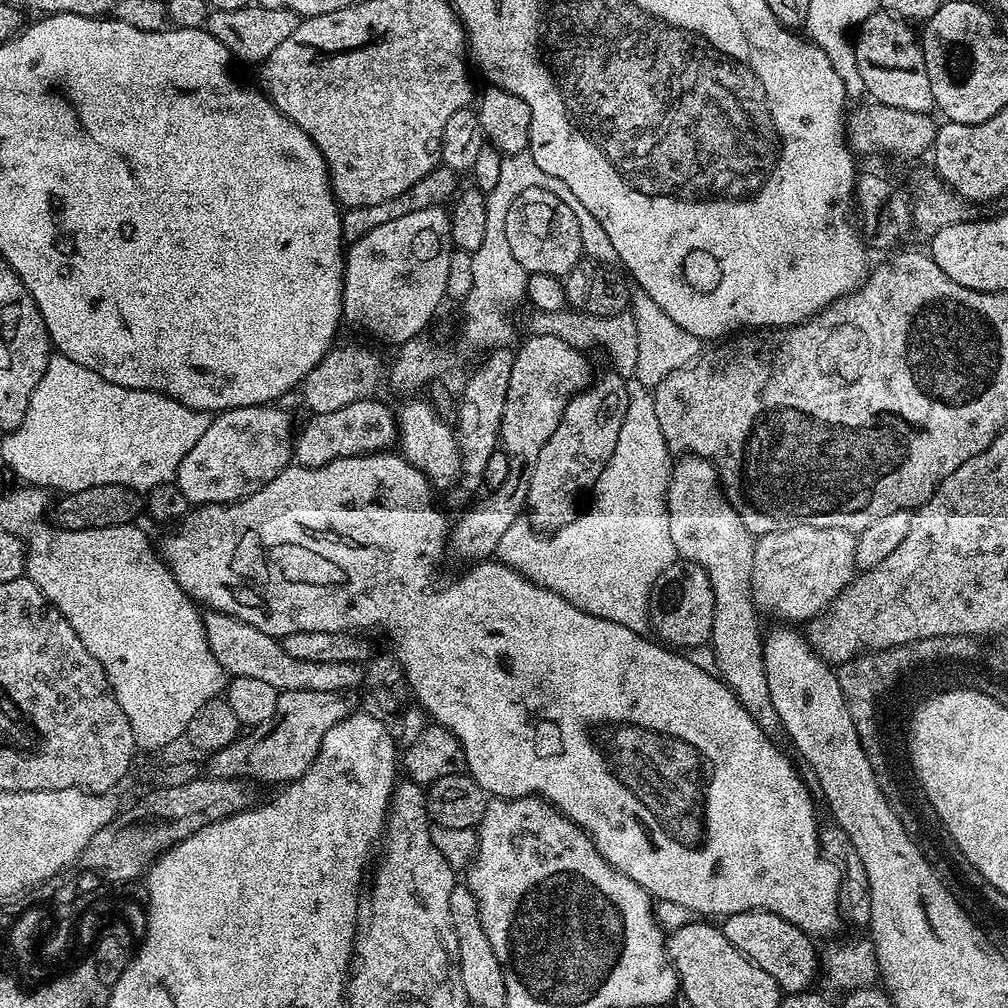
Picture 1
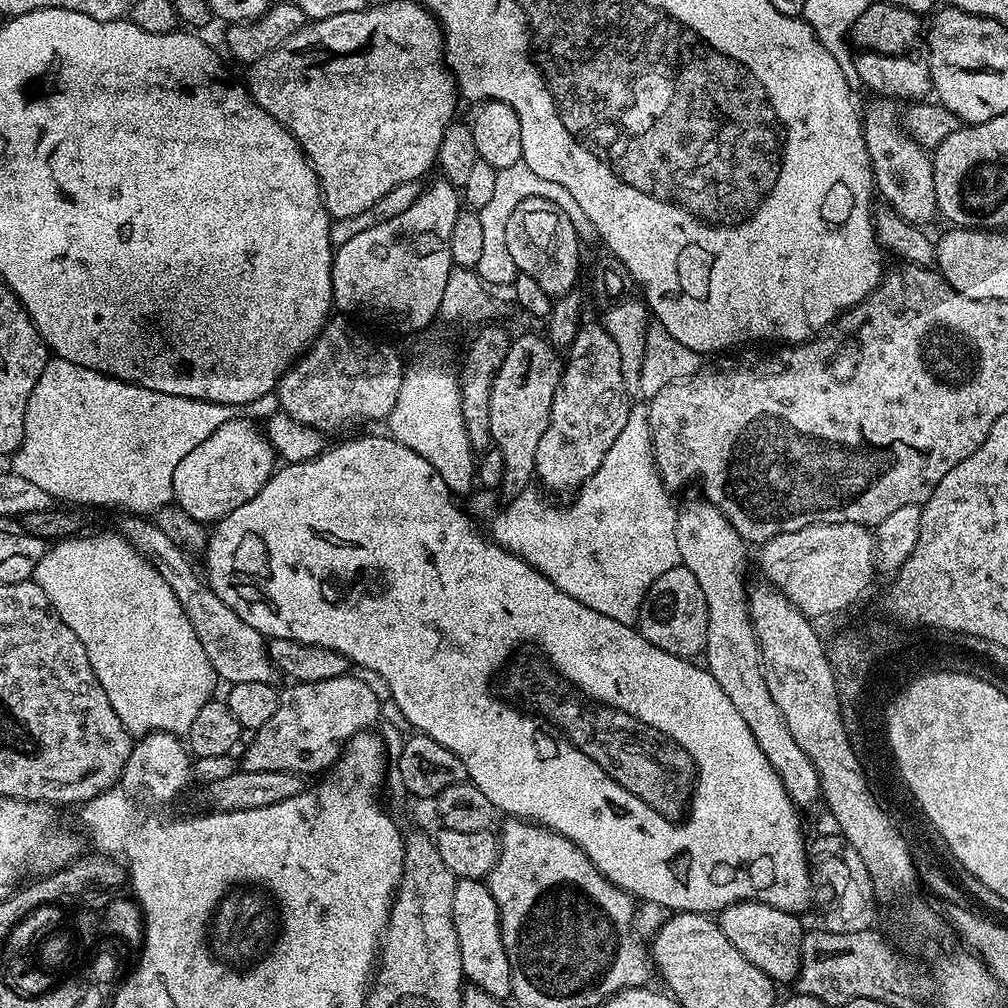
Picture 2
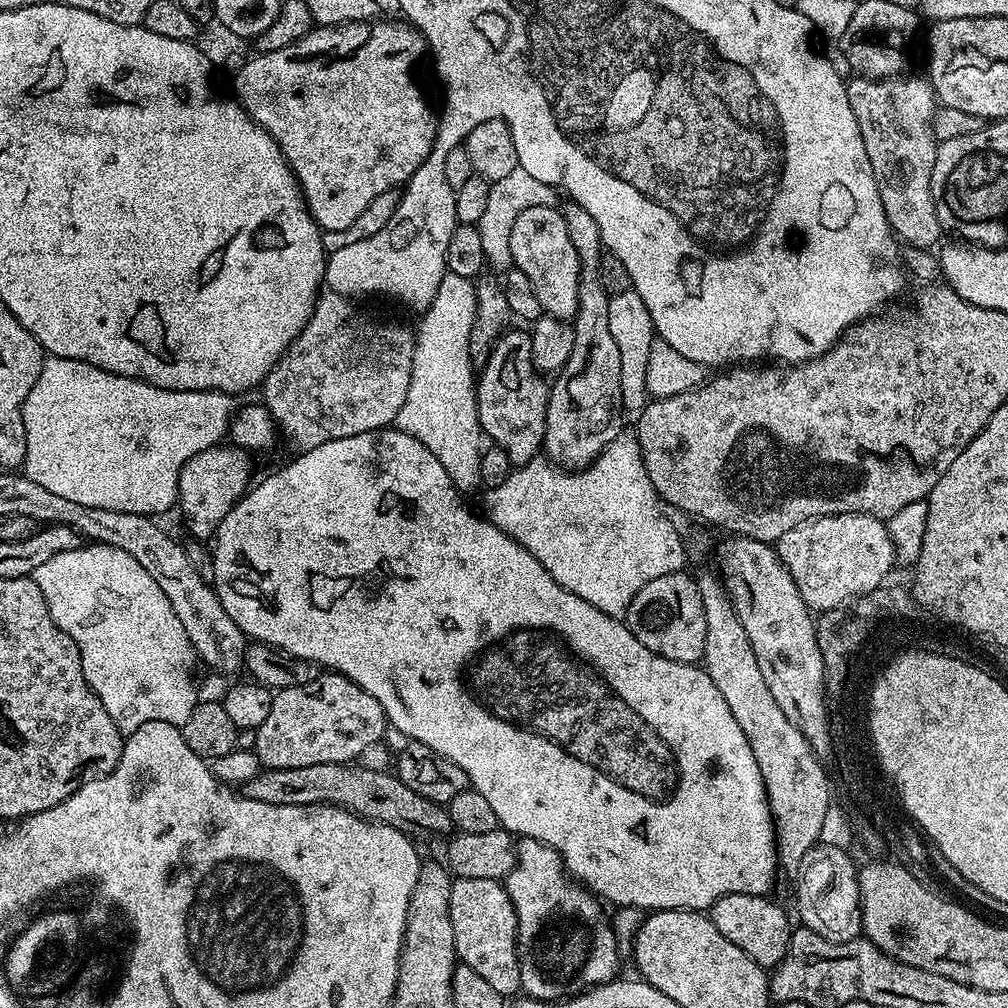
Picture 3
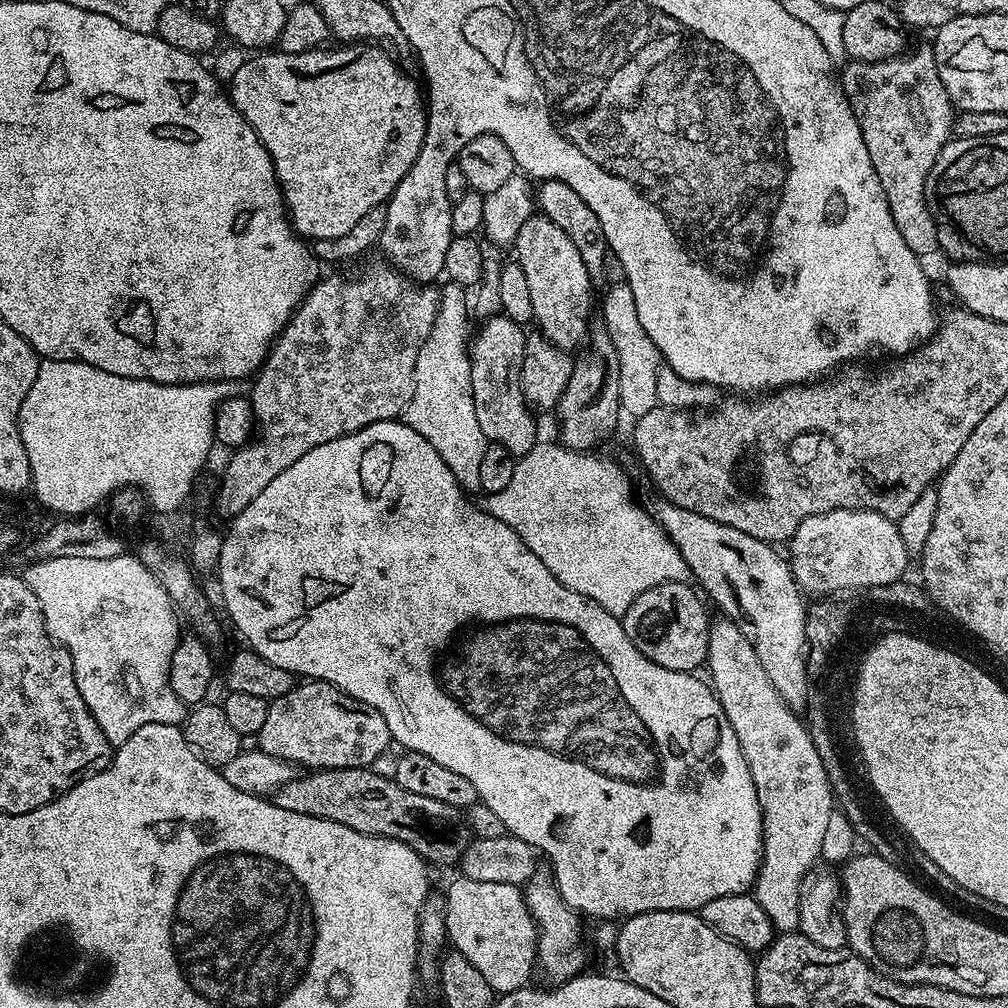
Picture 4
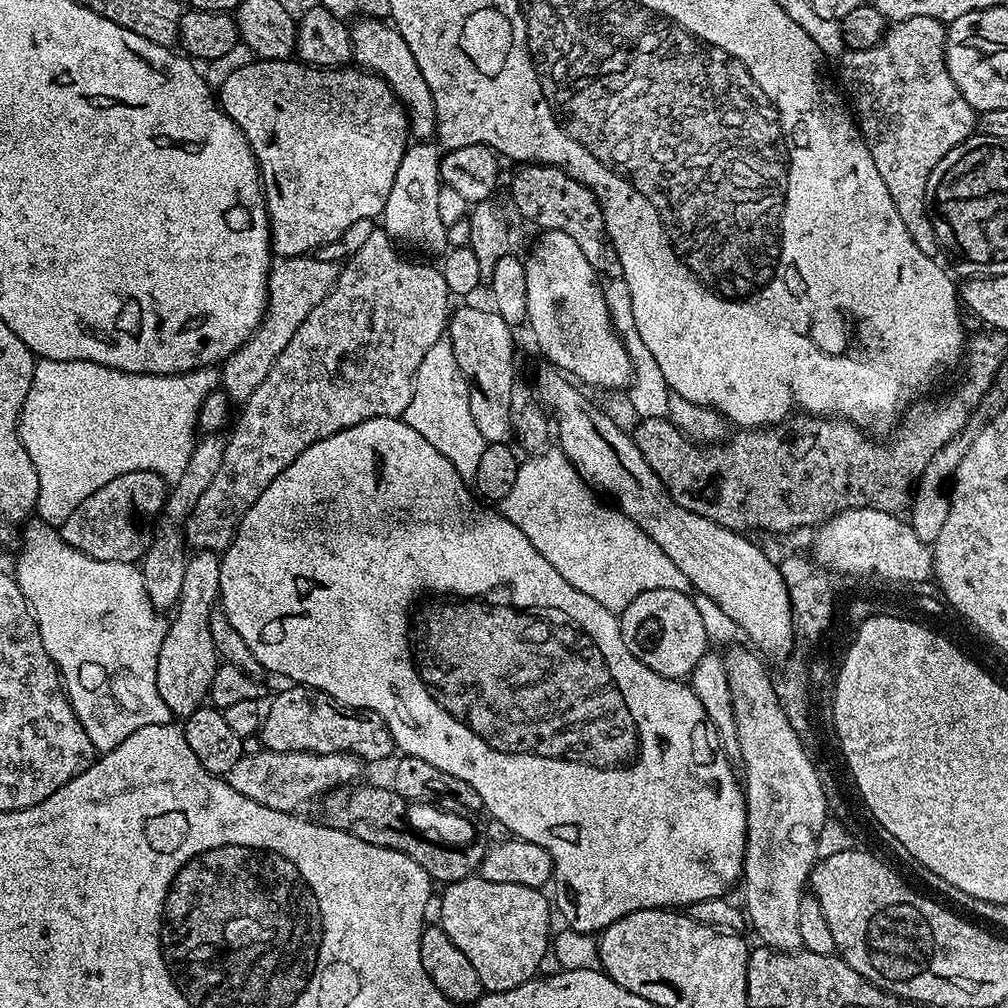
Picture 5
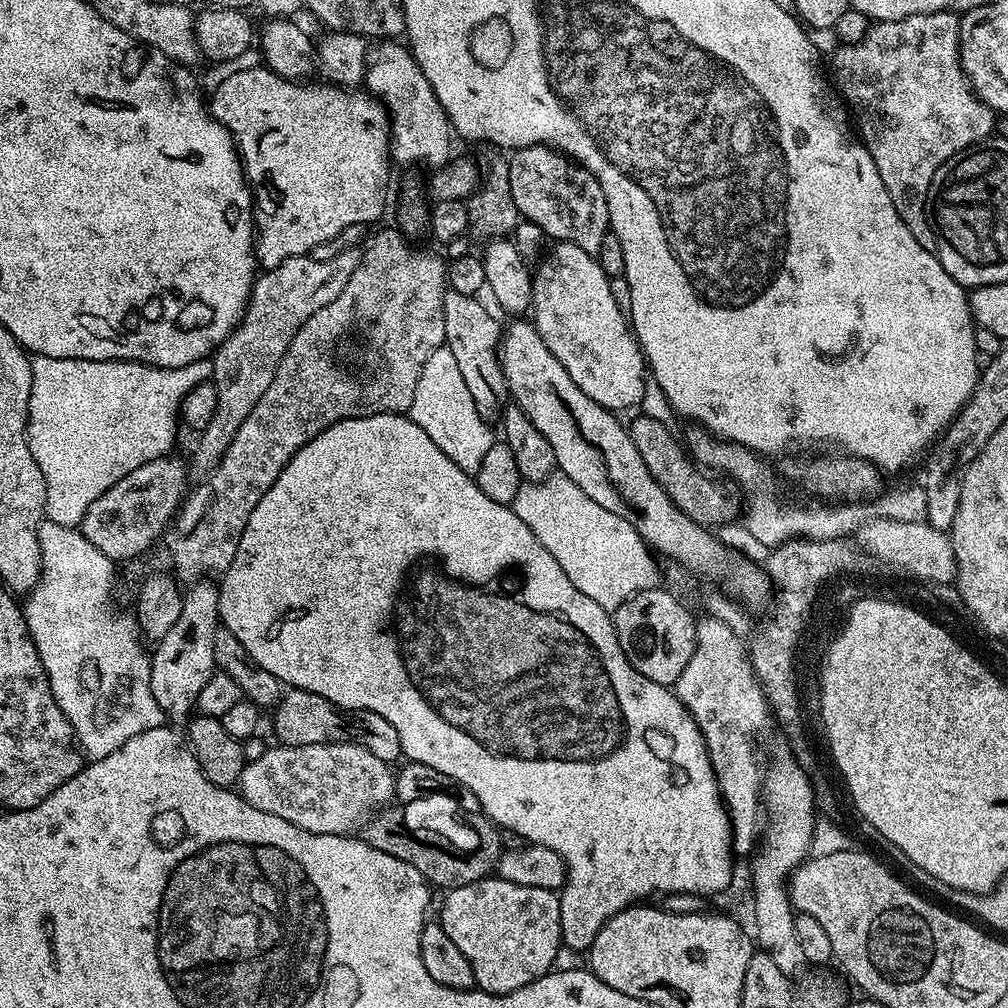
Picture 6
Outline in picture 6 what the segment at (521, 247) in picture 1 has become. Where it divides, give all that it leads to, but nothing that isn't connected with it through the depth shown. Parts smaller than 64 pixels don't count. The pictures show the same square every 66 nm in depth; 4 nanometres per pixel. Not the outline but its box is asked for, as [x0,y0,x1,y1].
[530,242,646,414]

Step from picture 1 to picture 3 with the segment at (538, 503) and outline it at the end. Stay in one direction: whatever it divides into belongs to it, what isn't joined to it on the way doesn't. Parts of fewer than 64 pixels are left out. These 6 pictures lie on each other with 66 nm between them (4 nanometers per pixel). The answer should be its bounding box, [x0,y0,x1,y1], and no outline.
[543,202,626,470]

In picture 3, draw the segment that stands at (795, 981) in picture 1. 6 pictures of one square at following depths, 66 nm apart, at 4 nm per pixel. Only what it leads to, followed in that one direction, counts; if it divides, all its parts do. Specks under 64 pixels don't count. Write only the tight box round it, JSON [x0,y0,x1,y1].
[710,894,794,970]

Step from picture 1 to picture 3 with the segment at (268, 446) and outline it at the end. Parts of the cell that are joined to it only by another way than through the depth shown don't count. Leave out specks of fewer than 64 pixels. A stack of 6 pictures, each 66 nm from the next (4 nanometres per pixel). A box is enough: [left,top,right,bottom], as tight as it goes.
[178,446,252,542]

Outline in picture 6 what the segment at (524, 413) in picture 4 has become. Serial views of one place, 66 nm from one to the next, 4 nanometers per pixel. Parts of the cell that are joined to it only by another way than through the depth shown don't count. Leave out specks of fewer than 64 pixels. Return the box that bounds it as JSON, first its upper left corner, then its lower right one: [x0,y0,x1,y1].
[444,290,508,417]

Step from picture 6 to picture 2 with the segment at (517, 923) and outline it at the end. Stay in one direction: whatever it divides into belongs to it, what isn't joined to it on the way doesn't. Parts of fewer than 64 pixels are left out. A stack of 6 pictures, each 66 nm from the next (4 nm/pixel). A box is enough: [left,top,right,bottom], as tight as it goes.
[452,879,512,1001]

